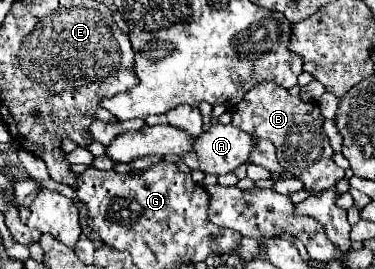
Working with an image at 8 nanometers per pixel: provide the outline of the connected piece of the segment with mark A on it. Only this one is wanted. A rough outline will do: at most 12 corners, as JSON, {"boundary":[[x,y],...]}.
{"boundary":[[232,124],[194,138],[204,174],[228,174],[248,162],[254,138]]}

